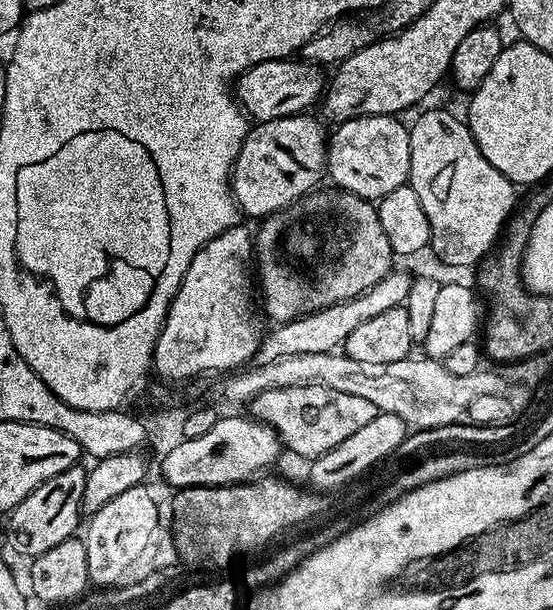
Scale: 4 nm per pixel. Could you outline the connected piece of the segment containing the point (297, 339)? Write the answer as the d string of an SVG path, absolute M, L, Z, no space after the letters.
M393 271L388 273L386 279L382 279L382 283L376 283L370 291L362 291L362 295L354 299L327 305L315 313L307 313L304 317L277 324L269 333L267 330L261 336L254 358L255 364L261 366L274 363L276 359L286 359L286 355L322 355L337 352L362 323L374 319L374 315L382 315L382 311L401 308L410 295L413 280L413 274Z

